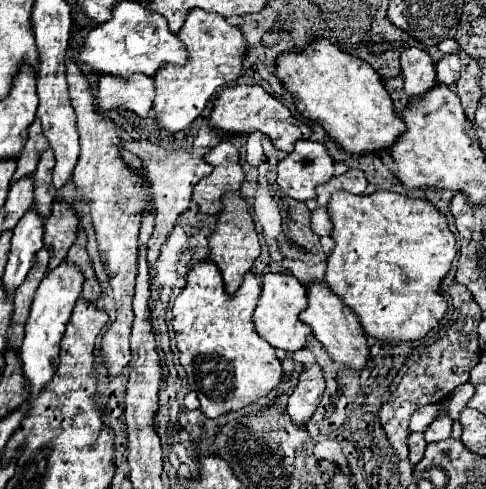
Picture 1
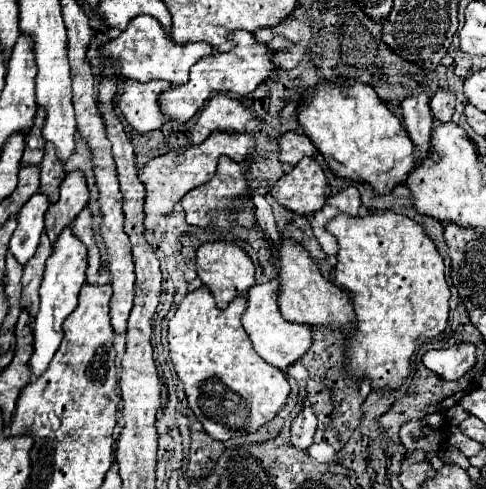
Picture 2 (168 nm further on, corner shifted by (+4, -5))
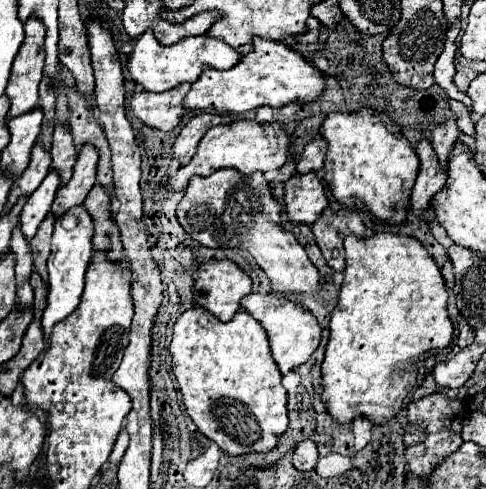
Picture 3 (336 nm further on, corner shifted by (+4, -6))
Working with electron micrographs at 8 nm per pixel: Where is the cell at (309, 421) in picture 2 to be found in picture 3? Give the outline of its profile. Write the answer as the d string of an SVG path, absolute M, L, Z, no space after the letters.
M302 439L298 443L298 447L294 449L294 455L292 455L292 463L296 465L296 469L300 471L310 471L314 469L316 465L316 459L318 459L318 449L316 449L316 443L312 439Z

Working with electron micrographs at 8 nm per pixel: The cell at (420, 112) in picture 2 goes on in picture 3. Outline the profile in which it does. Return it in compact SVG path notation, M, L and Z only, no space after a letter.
M420 139L416 145L416 153L420 159L420 169L418 169L418 179L412 189L412 211L422 217L424 211L428 211L428 203L434 197L436 191L440 191L446 183L446 173L442 171L438 157L432 149L430 139Z

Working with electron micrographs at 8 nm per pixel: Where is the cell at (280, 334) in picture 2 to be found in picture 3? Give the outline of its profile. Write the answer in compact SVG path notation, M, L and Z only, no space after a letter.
M250 293L242 299L240 305L264 327L264 331L268 335L272 357L284 375L288 371L300 367L302 363L306 363L310 359L310 355L316 351L316 347L320 343L320 325L310 311L302 309L302 305L290 301L282 295L274 295L274 293Z

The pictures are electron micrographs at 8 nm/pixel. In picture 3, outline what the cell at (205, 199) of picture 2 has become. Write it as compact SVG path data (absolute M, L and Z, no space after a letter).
M218 169L208 177L192 177L176 215L192 239L206 247L244 247L268 275L276 293L290 297L318 295L320 273L308 259L304 247L280 223L280 205L272 197L270 185L262 171L244 175L236 169Z

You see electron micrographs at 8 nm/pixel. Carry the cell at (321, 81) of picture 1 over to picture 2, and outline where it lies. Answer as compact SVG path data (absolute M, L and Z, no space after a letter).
M324 82L316 88L314 98L306 98L300 104L298 120L304 134L318 146L328 168L340 178L380 184L384 192L392 192L406 182L418 162L408 132L386 104L382 104L372 86L336 86Z

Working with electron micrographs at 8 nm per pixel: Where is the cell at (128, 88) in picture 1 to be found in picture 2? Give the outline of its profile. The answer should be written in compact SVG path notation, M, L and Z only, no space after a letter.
M126 82L120 96L118 108L122 110L128 124L138 132L152 132L164 124L164 114L160 110L160 94L170 90L168 82Z

